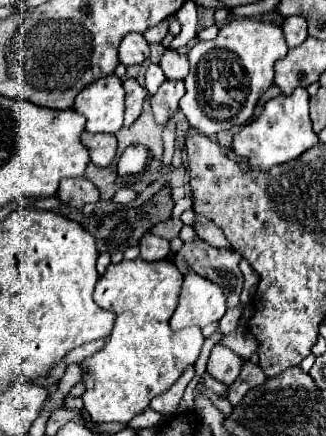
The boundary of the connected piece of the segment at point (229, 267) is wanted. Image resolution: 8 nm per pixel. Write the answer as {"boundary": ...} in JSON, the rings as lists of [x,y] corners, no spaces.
{"boundary":[[[202,239],[184,243],[174,253],[174,265],[186,273],[194,271],[204,279],[218,283],[228,297],[228,305],[240,305],[242,273],[238,269],[242,255],[232,249],[218,249]]]}

